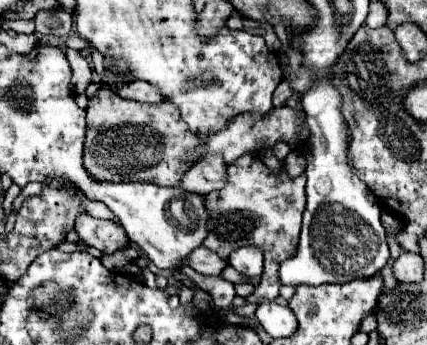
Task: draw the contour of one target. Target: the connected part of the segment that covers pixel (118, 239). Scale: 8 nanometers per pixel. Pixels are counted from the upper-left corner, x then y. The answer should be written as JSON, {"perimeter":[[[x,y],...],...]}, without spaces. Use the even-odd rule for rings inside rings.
{"perimeter":[[[82,212],[76,218],[74,230],[78,232],[80,240],[98,248],[100,252],[112,254],[124,246],[128,246],[128,236],[124,234],[122,226],[114,220],[98,220],[90,214]]]}

